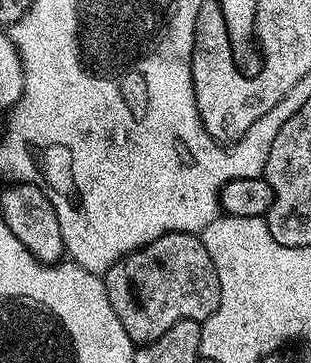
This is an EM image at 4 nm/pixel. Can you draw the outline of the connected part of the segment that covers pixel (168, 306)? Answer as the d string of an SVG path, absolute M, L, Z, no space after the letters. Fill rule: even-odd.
M165 233L116 261L103 280L123 331L135 343L153 341L183 319L203 323L219 307L219 275L196 233Z

